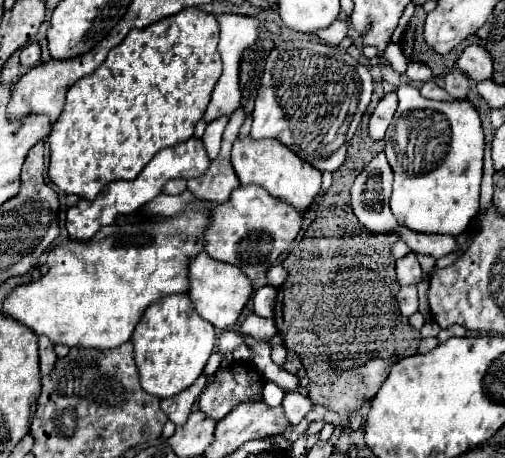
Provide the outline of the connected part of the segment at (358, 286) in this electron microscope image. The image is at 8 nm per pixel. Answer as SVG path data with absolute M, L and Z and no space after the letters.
M368 115L362 117L356 135L348 143L346 161L334 171L330 189L316 205L314 221L306 227L302 239L294 243L292 251L288 251L288 255L280 263L282 267L286 267L288 279L282 287L278 287L278 299L274 305L276 329L282 335L286 349L294 349L300 355L302 365L310 377L308 395L312 403L324 405L344 417L350 417L360 407L368 405L386 381L392 365L404 357L414 355L420 345L420 331L416 331L408 323L408 319L400 313L396 301L400 283L396 279L396 259L392 257L390 247L394 241L398 241L398 237L368 231L352 215L350 207L350 187L354 183L354 177L376 153L384 151L384 141L368 139L366 125Z

